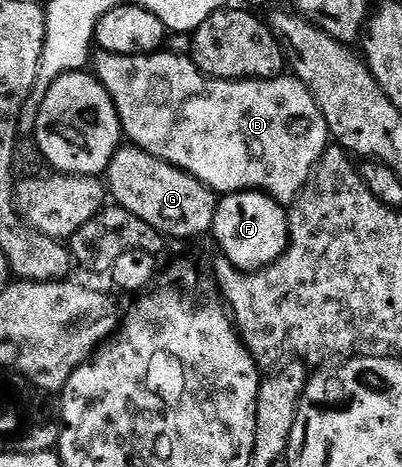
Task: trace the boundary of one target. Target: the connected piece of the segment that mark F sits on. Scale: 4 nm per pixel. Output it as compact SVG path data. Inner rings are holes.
M233 192L224 195L215 205L215 221L211 227L215 240L219 243L222 259L228 260L240 272L257 272L268 268L287 249L287 208L268 196L266 192Z

